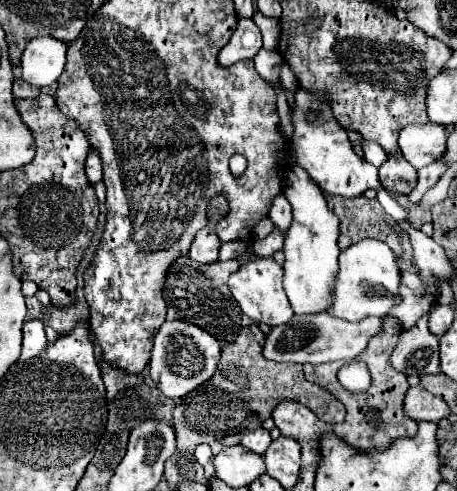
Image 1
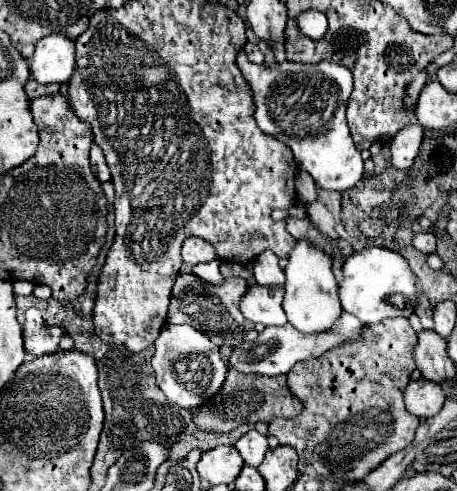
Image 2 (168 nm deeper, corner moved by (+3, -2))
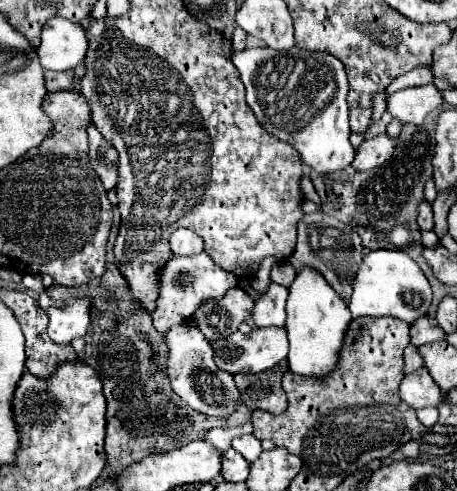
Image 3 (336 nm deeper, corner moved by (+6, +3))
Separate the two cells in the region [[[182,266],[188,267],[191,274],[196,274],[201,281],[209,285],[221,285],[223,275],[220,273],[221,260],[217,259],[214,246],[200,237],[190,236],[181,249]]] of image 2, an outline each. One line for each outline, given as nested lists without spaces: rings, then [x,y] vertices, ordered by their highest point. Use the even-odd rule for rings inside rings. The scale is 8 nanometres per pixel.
[[[190,236],[181,249],[182,266],[191,267],[217,259],[214,246],[200,237]]]
[[[215,259],[205,264],[188,267],[188,270],[191,274],[196,274],[198,278],[201,278],[201,281],[209,282],[209,285],[221,285],[223,275],[220,273],[220,263],[220,259]]]

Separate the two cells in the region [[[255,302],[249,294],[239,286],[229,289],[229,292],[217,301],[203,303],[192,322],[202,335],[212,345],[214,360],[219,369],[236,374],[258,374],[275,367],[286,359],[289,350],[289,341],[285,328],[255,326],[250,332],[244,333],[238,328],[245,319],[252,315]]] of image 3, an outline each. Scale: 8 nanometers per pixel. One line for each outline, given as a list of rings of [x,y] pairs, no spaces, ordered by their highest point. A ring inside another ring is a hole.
[[[239,286],[217,301],[203,303],[192,322],[208,342],[215,342],[222,337],[229,337],[238,330],[245,319],[252,315],[255,302]]]
[[[255,326],[250,332],[235,331],[229,337],[210,342],[212,345],[214,360],[219,369],[236,374],[258,374],[275,367],[280,361],[286,359],[289,350],[289,341],[285,328]]]

